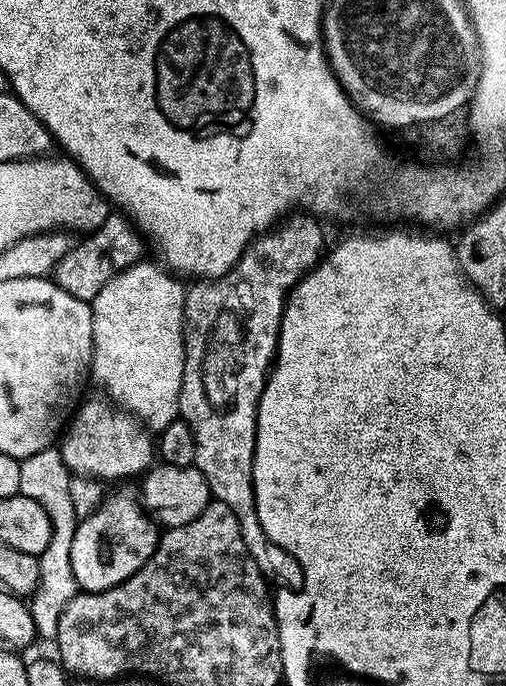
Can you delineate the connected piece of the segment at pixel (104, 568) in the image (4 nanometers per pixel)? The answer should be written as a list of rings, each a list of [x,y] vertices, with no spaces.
[[[132,492],[105,495],[98,510],[90,518],[79,521],[70,549],[70,563],[79,591],[110,590],[126,582],[154,554],[161,533],[156,521],[144,511],[141,497]]]

